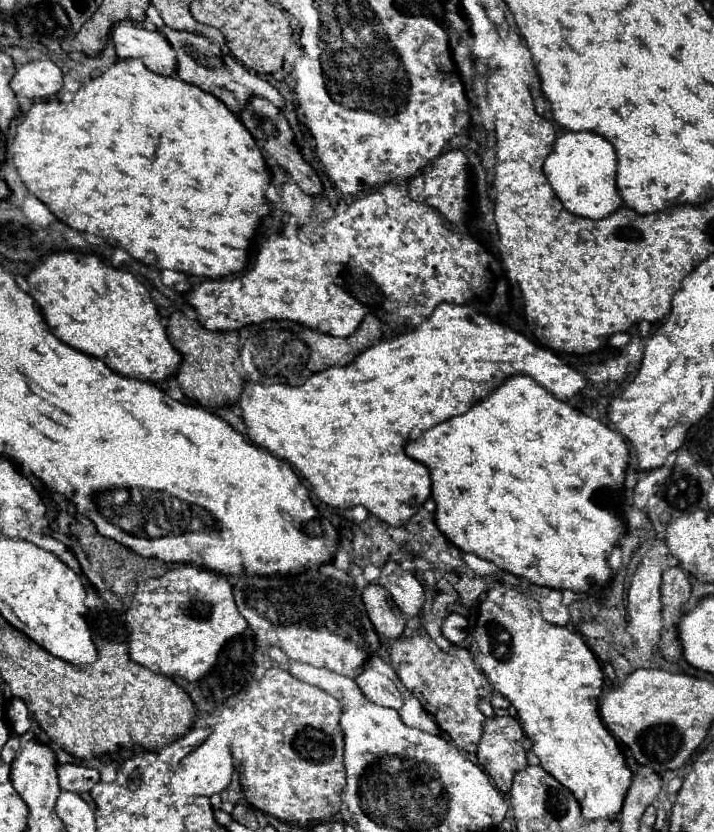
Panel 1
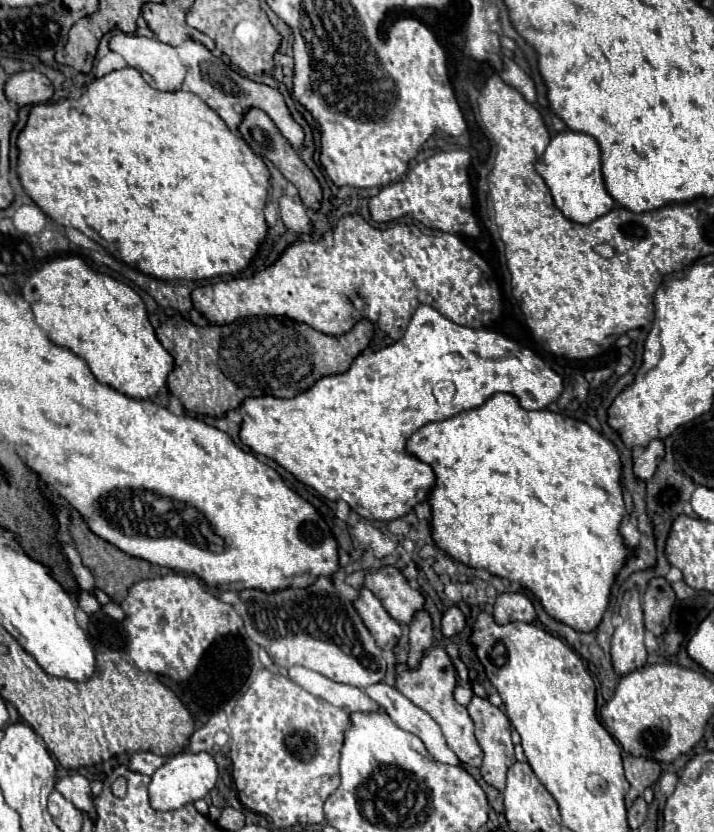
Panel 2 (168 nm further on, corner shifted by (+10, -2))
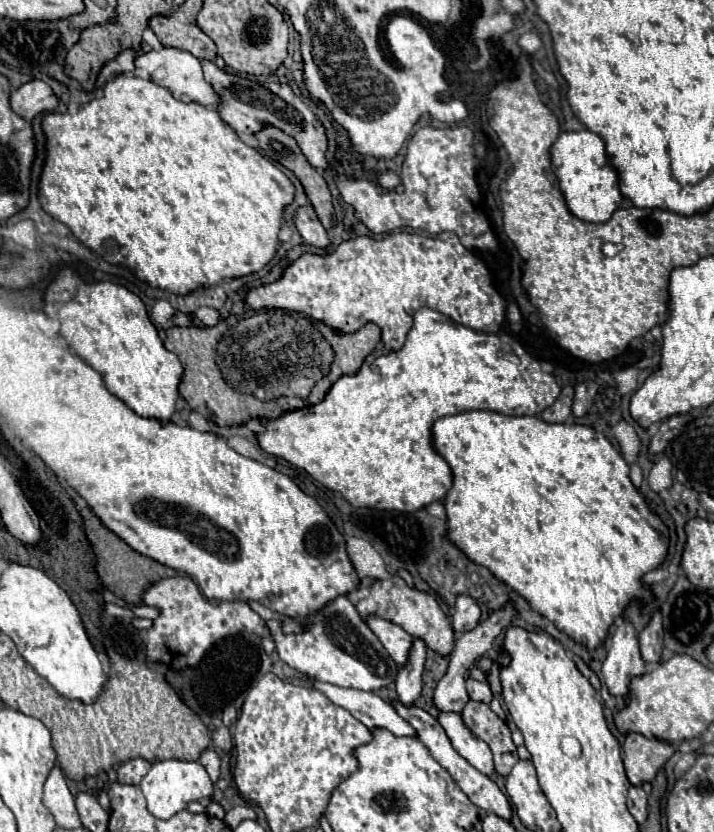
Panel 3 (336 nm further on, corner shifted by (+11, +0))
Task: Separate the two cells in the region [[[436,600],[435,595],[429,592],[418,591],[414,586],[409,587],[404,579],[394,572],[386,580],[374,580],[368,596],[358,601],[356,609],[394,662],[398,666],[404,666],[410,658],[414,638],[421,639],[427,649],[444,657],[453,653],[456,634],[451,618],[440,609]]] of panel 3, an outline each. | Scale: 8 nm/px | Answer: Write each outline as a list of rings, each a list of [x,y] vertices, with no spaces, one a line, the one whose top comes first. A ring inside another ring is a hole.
[[[394,572],[386,580],[374,580],[373,585],[369,588],[368,596],[358,601],[356,609],[364,622],[373,616],[395,623],[412,637],[424,641],[427,649],[449,657],[453,653],[456,634],[450,615],[440,609],[436,600],[435,595],[429,592],[418,591],[414,586],[409,587],[404,579]]]
[[[371,616],[367,620],[367,624],[394,662],[398,666],[406,665],[410,658],[414,637],[399,625],[380,619],[380,617]]]

